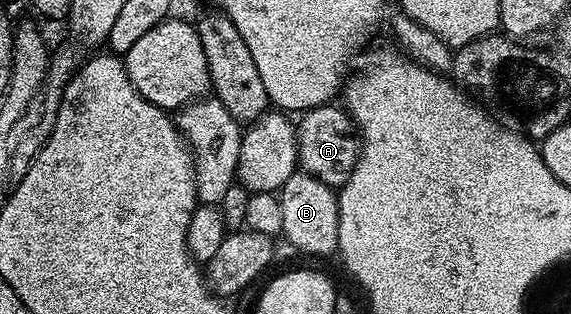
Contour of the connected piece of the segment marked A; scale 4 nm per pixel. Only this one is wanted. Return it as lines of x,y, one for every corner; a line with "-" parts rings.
337,104
316,106
304,111
296,119
295,125
297,127
298,167
304,173
318,178
323,184
334,188
344,186
361,154
361,140
348,110

